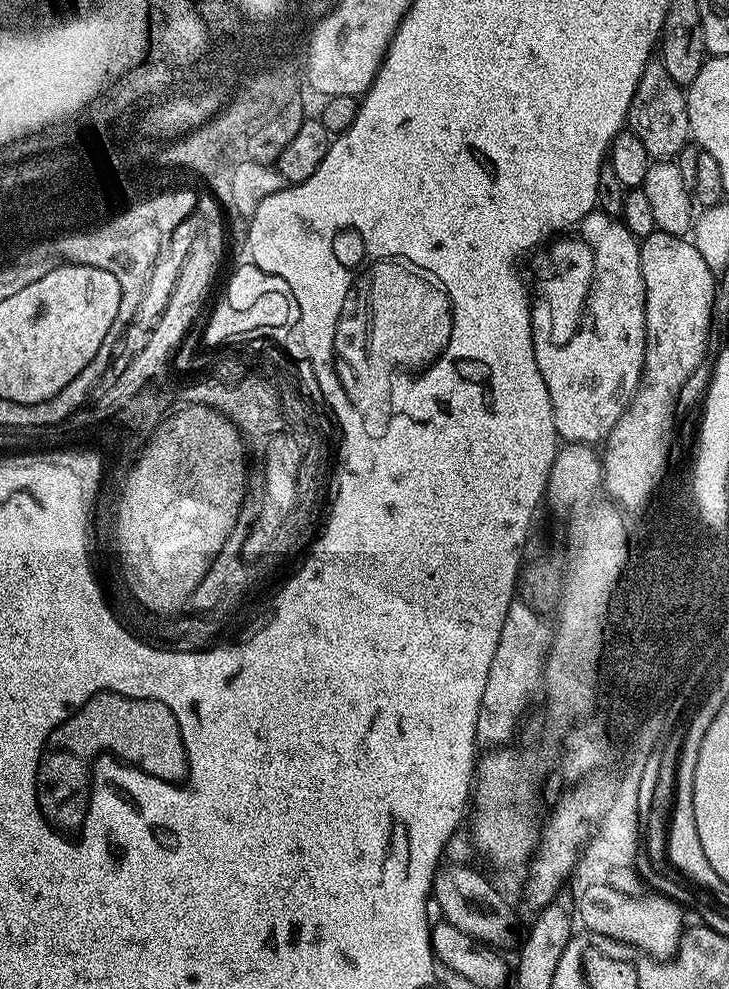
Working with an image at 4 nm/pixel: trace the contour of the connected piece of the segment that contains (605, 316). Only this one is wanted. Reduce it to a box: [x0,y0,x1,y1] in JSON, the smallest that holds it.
[535,210,646,446]

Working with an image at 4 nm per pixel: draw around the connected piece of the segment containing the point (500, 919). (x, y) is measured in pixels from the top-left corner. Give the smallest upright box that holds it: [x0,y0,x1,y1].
[432,863,512,950]

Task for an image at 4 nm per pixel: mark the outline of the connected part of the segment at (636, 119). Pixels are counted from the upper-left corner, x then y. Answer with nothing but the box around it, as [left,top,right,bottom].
[626,58,690,161]

